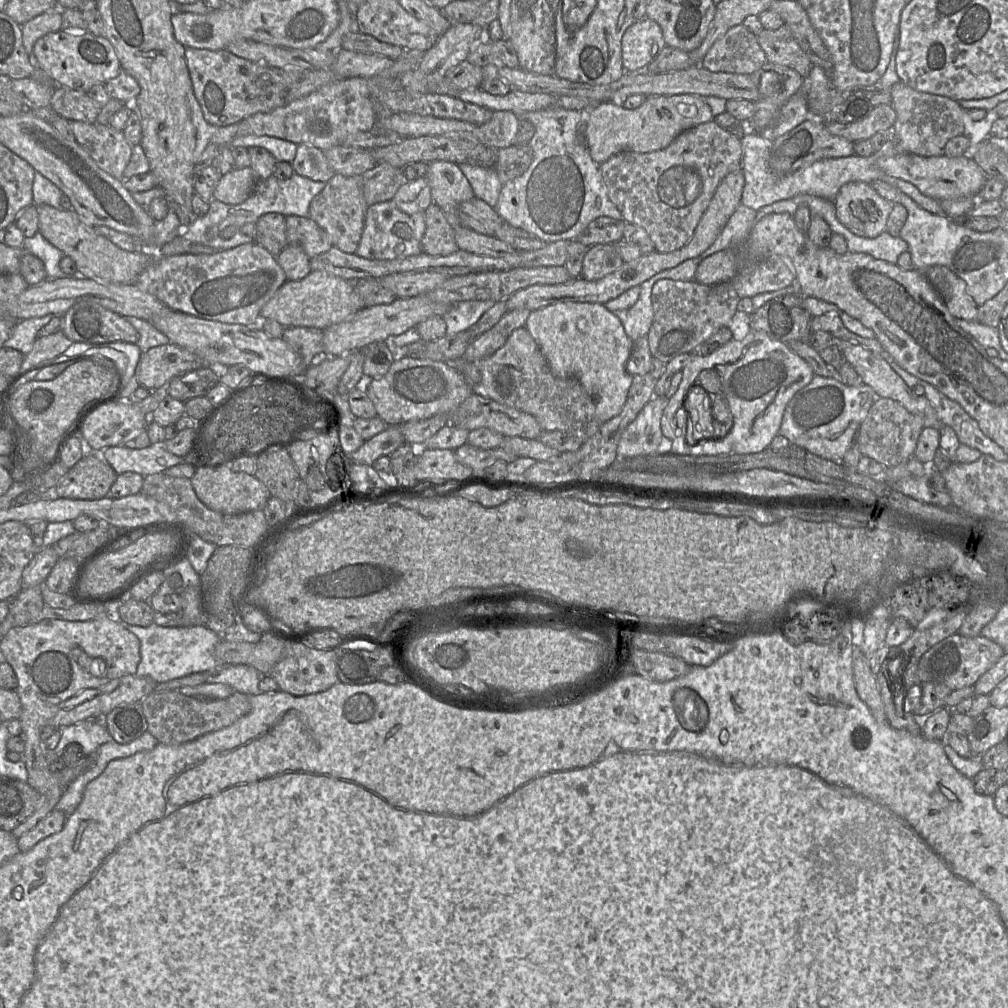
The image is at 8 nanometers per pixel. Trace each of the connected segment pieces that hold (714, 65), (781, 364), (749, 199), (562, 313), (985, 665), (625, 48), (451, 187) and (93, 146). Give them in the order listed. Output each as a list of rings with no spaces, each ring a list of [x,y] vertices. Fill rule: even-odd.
[[[739,24],[711,46],[699,66],[712,72],[752,74],[766,62],[756,35]]]
[[[751,331],[743,340],[730,340],[711,354],[699,356],[690,354],[687,364],[682,369],[682,380],[674,396],[668,400],[668,404],[661,417],[662,435],[672,441],[672,454],[688,456],[717,456],[717,455],[745,455],[759,453],[767,449],[773,440],[779,434],[783,415],[788,403],[794,395],[807,386],[815,376],[811,366],[802,358],[793,353],[787,346],[778,340],[771,339],[764,332]],[[705,369],[715,371],[723,384],[725,400],[727,407],[733,416],[733,427],[730,432],[722,439],[704,439],[694,440],[695,435],[686,436],[683,429],[682,420],[677,423],[676,414],[678,410],[685,405],[685,398],[690,392],[695,396],[695,392],[690,389],[696,386],[696,379],[699,373]]]
[[[892,131],[888,133],[888,138],[882,148],[869,157],[852,155],[823,159],[781,178],[776,177],[768,166],[773,140],[775,139],[768,139],[760,133],[754,132],[747,132],[740,140],[743,150],[742,171],[745,177],[741,204],[756,211],[764,206],[780,200],[791,199],[800,194],[814,195],[834,202],[839,190],[846,183],[864,182],[871,184],[881,180],[894,186],[894,180],[898,179],[888,176],[880,167],[880,160],[885,160],[899,153],[892,138]]]
[[[559,302],[531,311],[525,328],[539,346],[553,375],[578,380],[594,399],[598,421],[604,423],[621,412],[633,378],[626,370],[626,362],[634,342],[613,312],[599,303]]]
[[[959,633],[951,635],[932,646],[918,663],[920,684],[939,682],[951,690],[973,686],[979,677],[989,670],[1006,651],[995,642],[982,636],[965,637]]]
[[[645,17],[625,30],[621,45],[625,72],[648,72],[646,68],[666,46],[666,42],[659,24]]]
[[[443,160],[429,163],[426,177],[432,201],[441,208],[453,228],[460,226],[459,205],[475,197],[468,179],[457,164]]]
[[[70,121],[77,143],[97,165],[116,179],[122,180],[132,155],[132,145],[120,130],[97,122]]]

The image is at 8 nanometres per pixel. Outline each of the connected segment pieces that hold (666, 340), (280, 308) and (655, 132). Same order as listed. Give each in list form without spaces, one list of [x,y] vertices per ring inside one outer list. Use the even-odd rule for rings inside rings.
[[[658,280],[651,295],[654,319],[646,335],[652,357],[667,363],[676,356],[692,353],[719,329],[729,326],[740,299],[729,282],[705,285],[696,280]]]
[[[311,270],[301,280],[287,280],[263,305],[261,319],[272,319],[283,327],[313,327],[325,329],[343,322],[364,308],[352,282],[322,270]]]
[[[690,94],[652,96],[636,109],[625,109],[612,102],[594,105],[585,115],[583,126],[591,159],[600,165],[621,151],[649,153],[666,148],[683,131],[713,120],[704,98]]]

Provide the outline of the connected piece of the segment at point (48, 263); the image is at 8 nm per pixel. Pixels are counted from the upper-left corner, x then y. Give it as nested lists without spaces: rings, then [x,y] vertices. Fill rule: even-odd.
[[[39,232],[32,237],[25,237],[22,249],[38,257],[43,262],[47,279],[81,276],[78,273],[77,275],[66,275],[61,270],[59,263],[65,256],[64,253],[49,243]]]

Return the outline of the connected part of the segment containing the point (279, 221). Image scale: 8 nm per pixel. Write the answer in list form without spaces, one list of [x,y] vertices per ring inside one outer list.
[[[267,213],[256,222],[254,241],[277,258],[287,246],[286,219],[280,213]]]

